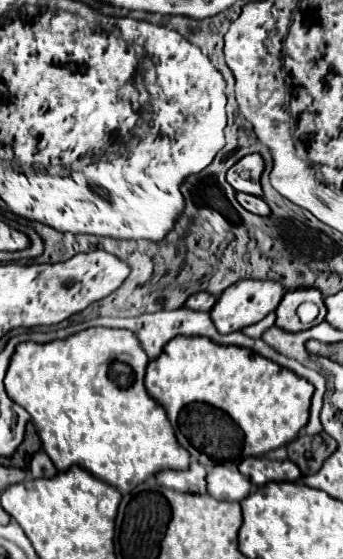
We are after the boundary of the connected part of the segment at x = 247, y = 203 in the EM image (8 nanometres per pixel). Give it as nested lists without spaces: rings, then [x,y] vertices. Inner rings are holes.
[[[237,192],[237,200],[239,204],[253,212],[253,214],[259,214],[259,216],[269,216],[271,214],[271,208],[265,204],[265,200],[261,200],[259,196],[253,196],[253,194],[243,194],[243,192]]]

